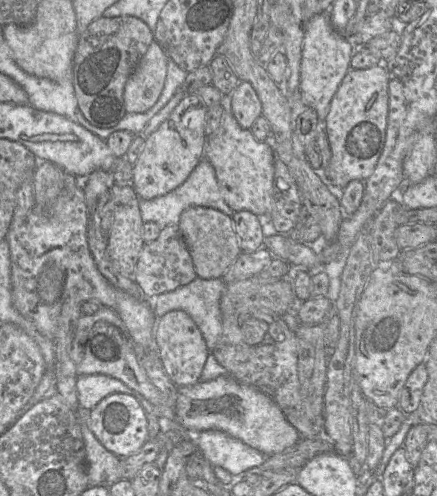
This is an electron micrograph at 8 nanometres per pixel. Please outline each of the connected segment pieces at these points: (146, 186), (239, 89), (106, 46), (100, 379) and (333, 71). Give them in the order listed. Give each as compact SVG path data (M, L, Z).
M186 94L169 117L144 142L133 165L131 186L140 199L150 200L179 187L204 157L207 108L196 94Z
M240 81L228 97L227 103L237 123L244 129L250 129L256 119L262 115L262 103L247 81Z
M101 16L80 35L74 55L73 86L78 109L89 123L111 128L123 118L125 84L153 41L148 25L134 16Z
M105 374L79 375L76 387L78 404L83 410L92 409L110 394L123 393L135 397L146 413L159 415L157 409L147 399L117 378Z
M328 12L317 14L308 22L302 43L300 99L304 106L317 112L318 120L326 120L331 100L351 68L350 61L357 49L358 47L346 39L341 32L333 28Z

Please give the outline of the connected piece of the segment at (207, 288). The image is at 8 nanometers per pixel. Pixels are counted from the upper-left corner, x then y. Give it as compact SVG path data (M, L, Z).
M198 276L189 284L175 290L159 294L152 300L152 309L159 318L172 310L185 311L199 328L207 346L207 359L201 372L200 380L208 381L220 375L227 374L213 355L214 347L222 332L222 315L220 311L220 298L225 290L226 283L222 278L202 279Z

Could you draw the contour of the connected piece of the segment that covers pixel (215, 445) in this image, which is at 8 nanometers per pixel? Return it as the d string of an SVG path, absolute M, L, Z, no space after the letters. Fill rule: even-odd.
M220 430L192 433L202 457L212 466L220 466L232 475L261 466L267 458L262 452Z

